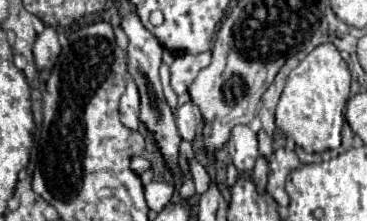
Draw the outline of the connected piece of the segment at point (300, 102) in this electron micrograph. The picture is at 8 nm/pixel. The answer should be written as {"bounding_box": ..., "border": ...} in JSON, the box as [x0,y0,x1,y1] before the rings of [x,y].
{"bounding_box":[277,43,351,153],"border":[[[333,43],[315,47],[287,77],[287,85],[277,103],[277,127],[307,153],[339,149],[349,85],[351,73],[337,47]]]}

